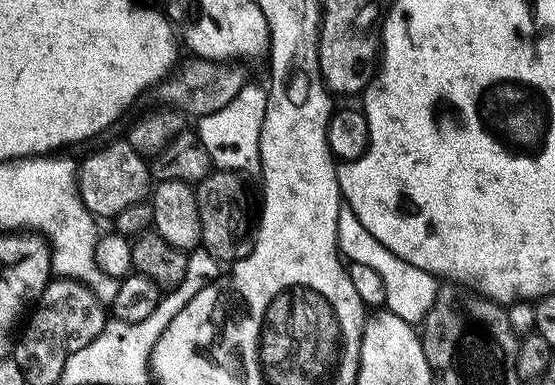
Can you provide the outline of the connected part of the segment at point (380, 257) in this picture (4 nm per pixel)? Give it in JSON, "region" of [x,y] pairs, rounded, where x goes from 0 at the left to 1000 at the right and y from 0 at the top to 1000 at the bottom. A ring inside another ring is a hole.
{"region":[[[625,532],[614,535],[609,553],[605,642],[611,660],[629,686],[632,686],[631,681],[643,683],[643,696],[649,699],[665,694],[674,699],[674,709],[681,709],[681,719],[688,719],[688,743],[695,748],[692,797],[697,805],[724,823],[724,834],[733,839],[762,842],[768,813],[775,813],[775,803],[782,792],[782,771],[789,753],[787,717],[778,714],[768,699],[739,688],[739,678],[724,678],[724,668],[717,668],[708,652],[695,647],[695,636],[688,636],[688,626],[681,626],[681,616],[674,616],[674,605],[667,605],[667,595],[659,595],[659,584],[652,584],[652,574],[645,574],[645,564],[638,564],[638,553]]]}

